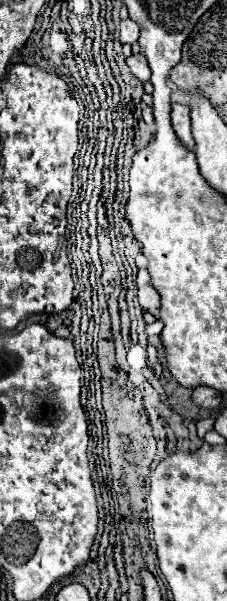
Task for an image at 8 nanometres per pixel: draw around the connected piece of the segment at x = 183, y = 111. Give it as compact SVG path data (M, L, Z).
M172 104L172 128L178 136L178 140L190 150L194 148L194 140L192 140L192 134L190 134L190 108L184 106L184 104Z

